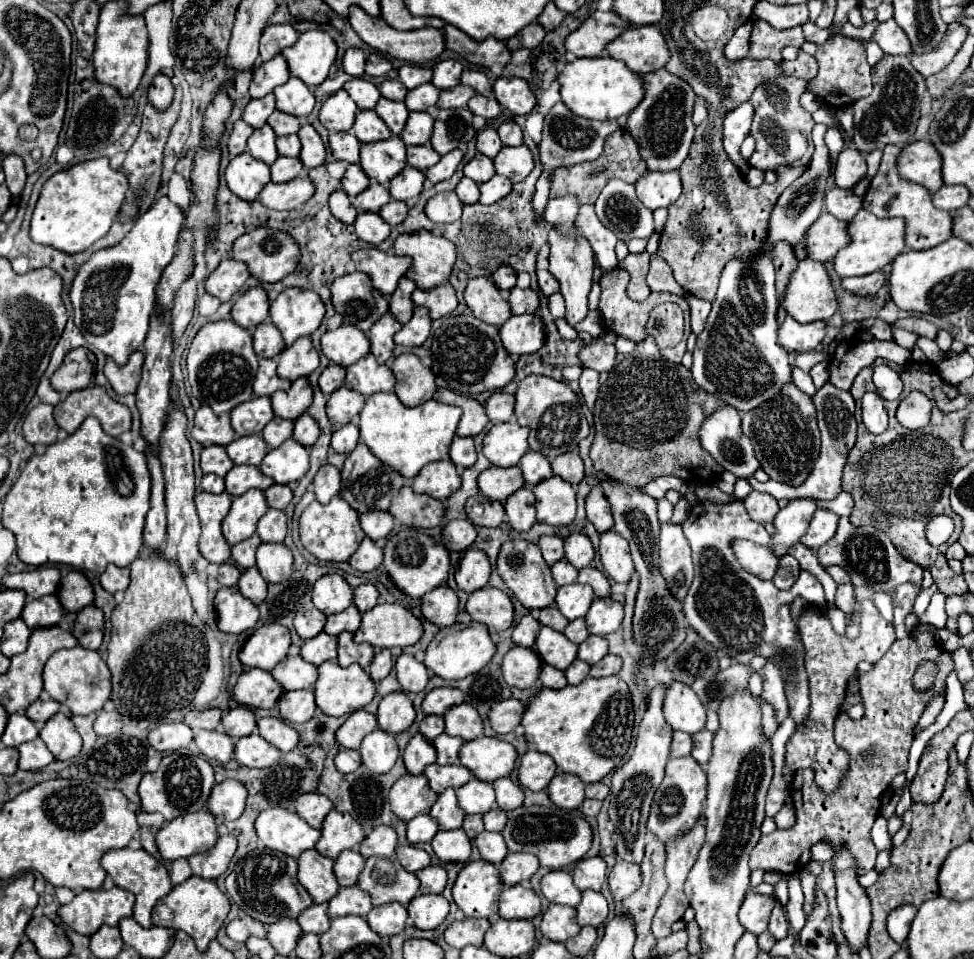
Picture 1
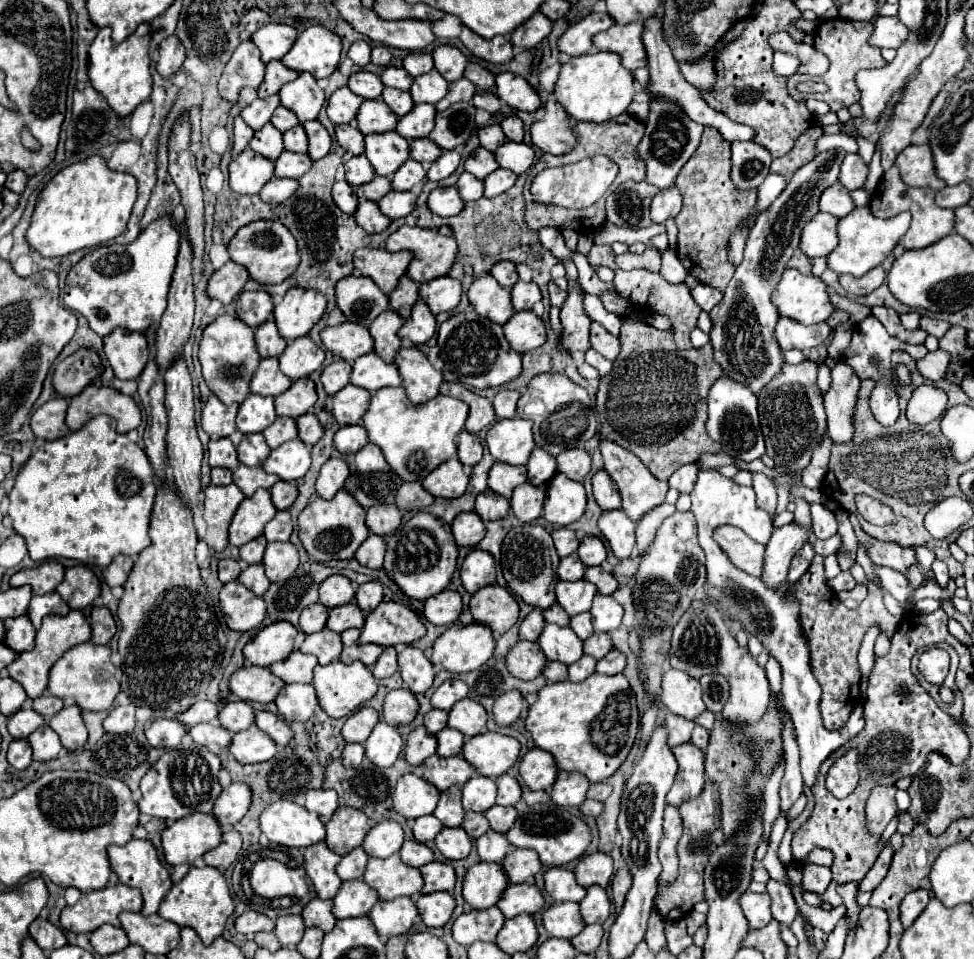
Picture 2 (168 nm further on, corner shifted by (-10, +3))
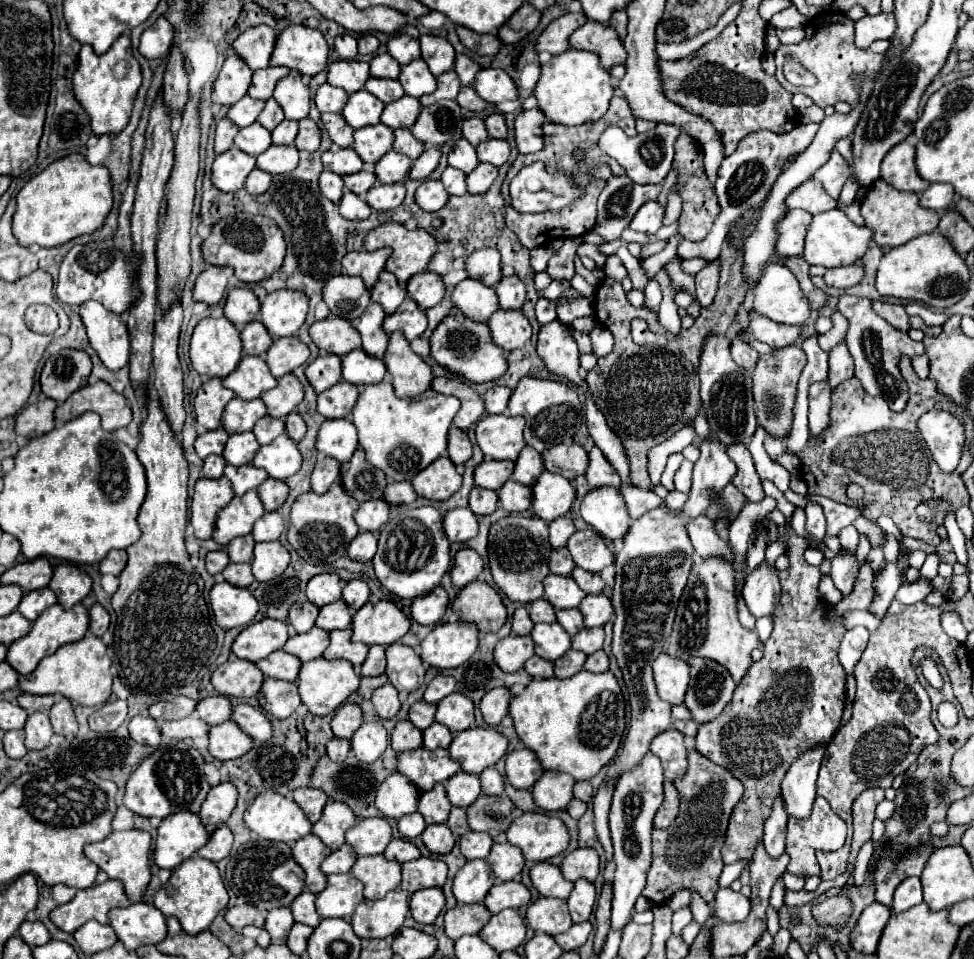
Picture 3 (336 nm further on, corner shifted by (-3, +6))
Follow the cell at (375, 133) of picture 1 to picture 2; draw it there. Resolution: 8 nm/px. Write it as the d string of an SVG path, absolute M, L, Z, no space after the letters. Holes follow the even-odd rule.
M365 100L357 112L357 128L363 134L381 134L395 130L397 116L391 108L381 100Z

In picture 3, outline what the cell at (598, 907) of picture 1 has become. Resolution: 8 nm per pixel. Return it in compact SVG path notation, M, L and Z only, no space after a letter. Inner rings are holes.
M576 881L574 883L574 891L568 897L568 909L572 915L574 923L582 923L588 921L592 909L594 909L594 901L596 901L596 889L590 881Z

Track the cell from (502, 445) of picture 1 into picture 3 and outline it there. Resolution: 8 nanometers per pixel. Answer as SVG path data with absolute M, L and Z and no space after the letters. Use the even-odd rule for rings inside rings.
M486 415L476 425L476 441L490 459L516 461L524 443L524 419L510 415Z

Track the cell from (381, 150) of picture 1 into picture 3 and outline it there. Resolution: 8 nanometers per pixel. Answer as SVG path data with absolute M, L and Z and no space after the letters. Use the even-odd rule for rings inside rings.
M382 123L354 131L352 149L360 155L364 163L376 165L388 151L392 151L392 145L394 145L394 133Z

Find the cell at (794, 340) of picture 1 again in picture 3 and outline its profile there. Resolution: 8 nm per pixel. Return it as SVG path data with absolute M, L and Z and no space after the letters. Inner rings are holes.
M754 317L750 321L750 329L758 341L768 343L778 349L794 345L794 341L802 333L800 325L780 325L780 323L768 321L768 317Z

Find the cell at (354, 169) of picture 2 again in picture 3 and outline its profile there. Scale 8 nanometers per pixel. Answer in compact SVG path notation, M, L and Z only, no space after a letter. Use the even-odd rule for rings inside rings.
M340 149L338 153L332 153L332 151L326 151L322 155L322 163L324 163L324 169L332 169L334 173L338 175L350 175L350 173L358 173L362 171L362 159L356 155L354 149Z

